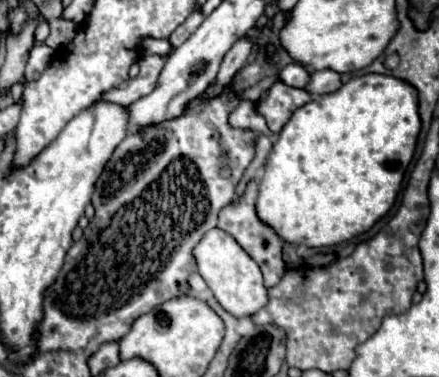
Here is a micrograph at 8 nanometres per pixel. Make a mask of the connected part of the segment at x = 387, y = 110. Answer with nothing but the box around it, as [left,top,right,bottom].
[257,74,421,248]

